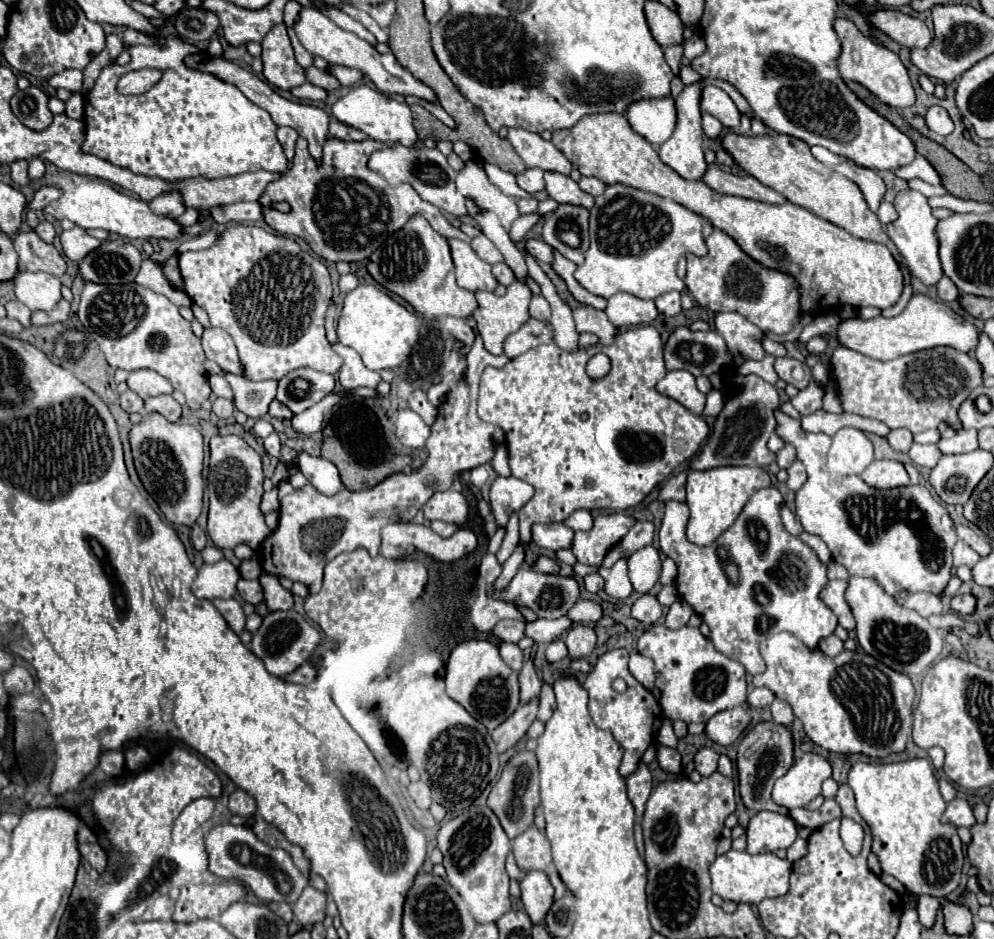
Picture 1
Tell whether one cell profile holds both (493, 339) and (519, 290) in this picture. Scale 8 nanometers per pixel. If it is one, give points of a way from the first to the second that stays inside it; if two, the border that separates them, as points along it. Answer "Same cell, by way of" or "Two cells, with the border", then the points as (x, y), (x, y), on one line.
Same cell, by way of (494, 339)

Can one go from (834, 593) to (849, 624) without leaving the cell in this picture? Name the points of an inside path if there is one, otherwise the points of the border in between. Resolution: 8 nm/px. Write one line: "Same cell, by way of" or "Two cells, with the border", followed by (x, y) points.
Same cell, by way of (843, 609)

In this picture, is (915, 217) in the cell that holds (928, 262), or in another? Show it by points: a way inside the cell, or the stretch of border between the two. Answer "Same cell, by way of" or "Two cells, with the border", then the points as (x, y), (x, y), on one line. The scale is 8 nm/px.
Same cell, by way of (925, 239)

